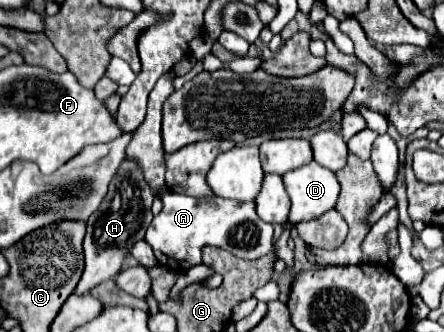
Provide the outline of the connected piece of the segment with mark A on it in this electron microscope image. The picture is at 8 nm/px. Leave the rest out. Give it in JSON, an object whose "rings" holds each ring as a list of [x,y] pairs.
{"rings":[[[165,193],[163,211],[153,219],[145,233],[145,241],[153,247],[157,263],[171,267],[175,271],[185,271],[201,263],[201,253],[205,245],[221,247],[239,259],[259,259],[273,251],[273,227],[259,219],[255,213],[255,203],[231,201],[221,197],[197,199],[179,193]]]}

